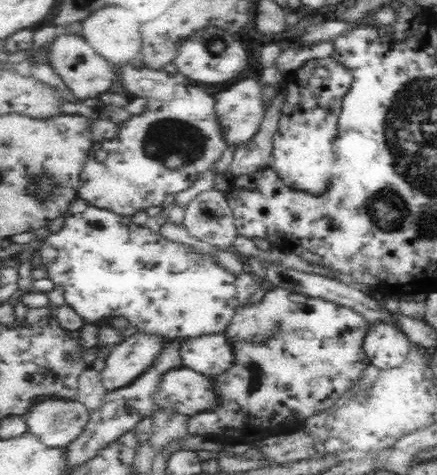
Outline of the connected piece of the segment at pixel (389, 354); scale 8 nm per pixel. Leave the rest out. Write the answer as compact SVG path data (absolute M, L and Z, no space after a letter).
M384 320L369 323L362 340L371 371L400 366L410 355L411 346L401 329Z

